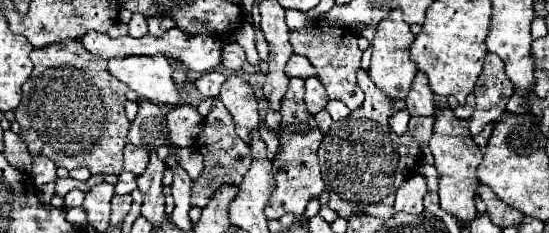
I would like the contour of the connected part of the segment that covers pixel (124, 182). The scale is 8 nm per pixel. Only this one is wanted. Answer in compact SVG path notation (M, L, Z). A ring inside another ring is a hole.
M124 171L124 173L118 177L118 183L116 183L116 195L132 193L134 189L136 189L136 175Z

